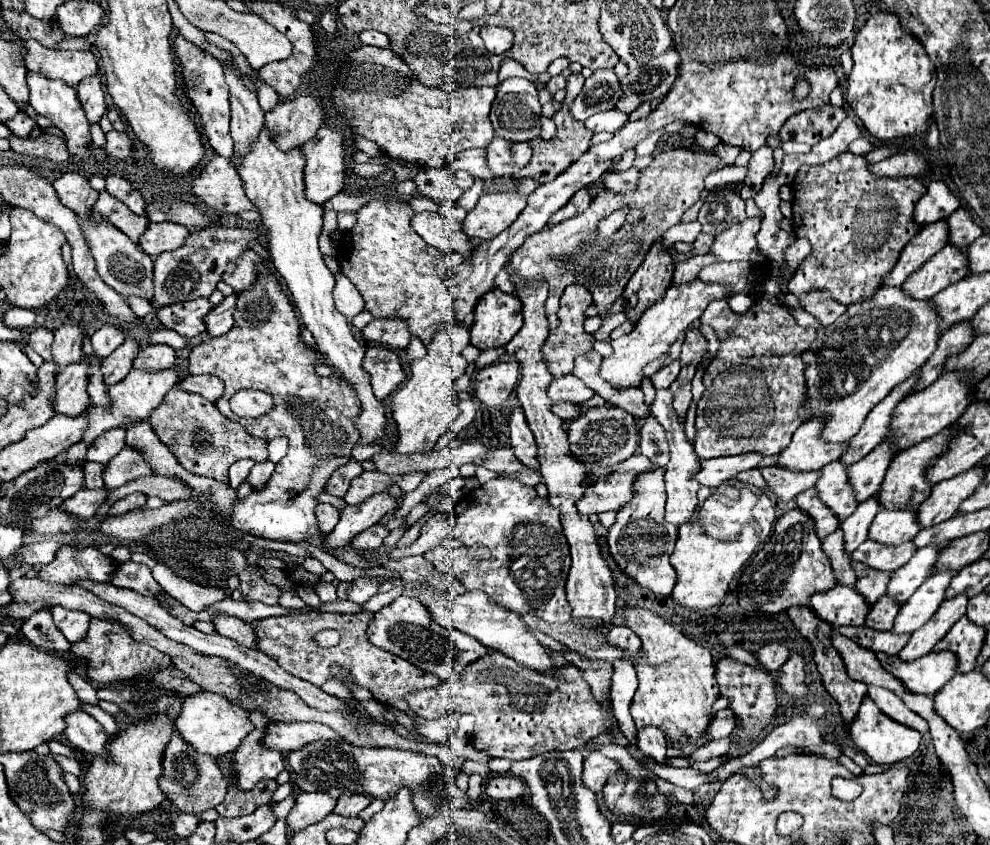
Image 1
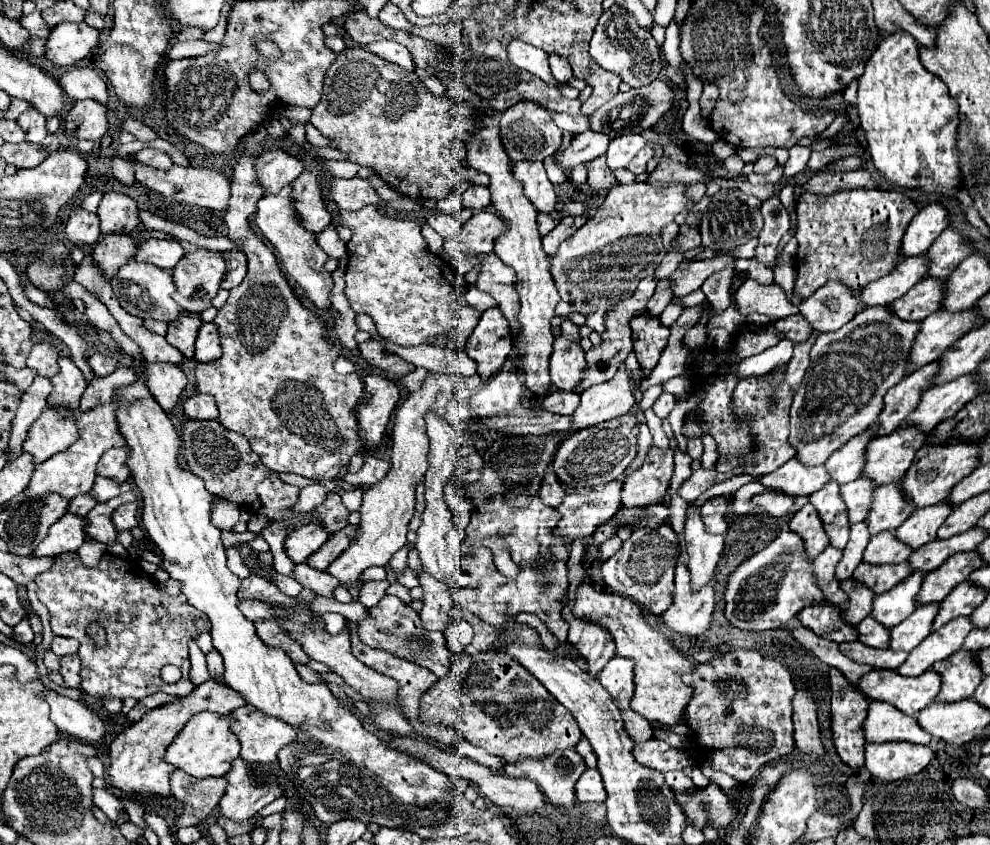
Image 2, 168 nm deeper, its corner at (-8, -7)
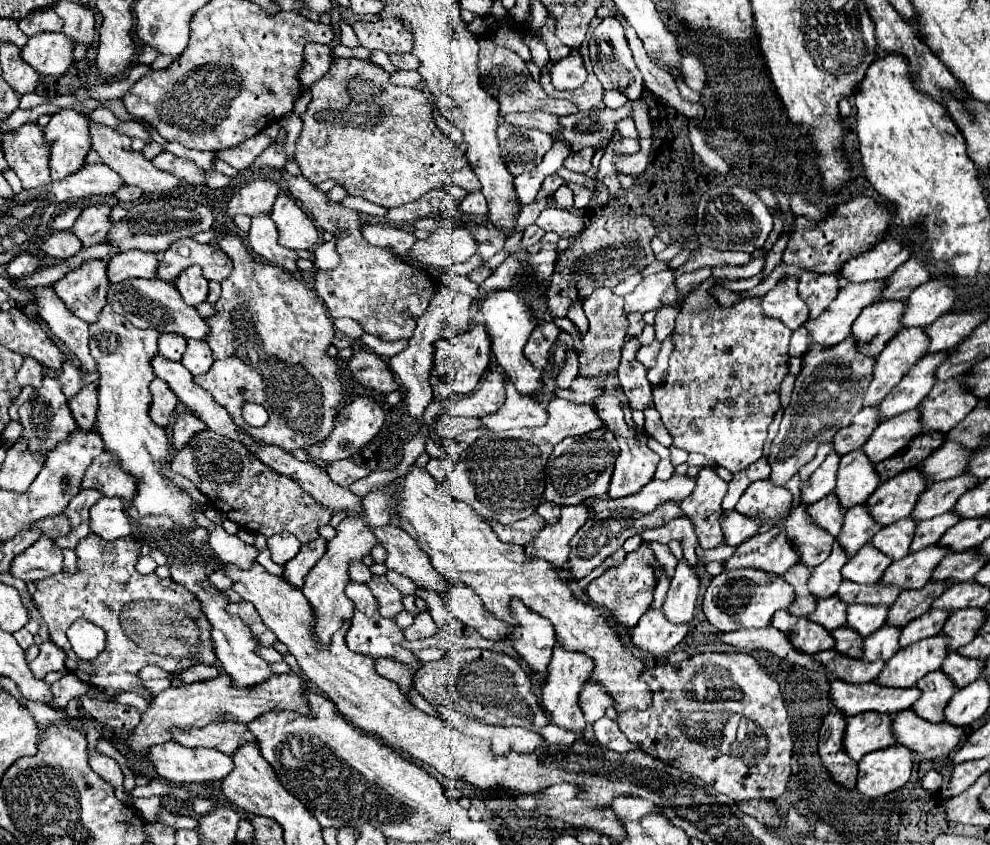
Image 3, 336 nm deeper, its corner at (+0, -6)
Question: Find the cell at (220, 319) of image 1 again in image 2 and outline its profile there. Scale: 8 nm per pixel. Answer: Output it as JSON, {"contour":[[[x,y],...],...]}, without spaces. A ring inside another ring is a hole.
{"contour":[[[206,322],[202,324],[202,328],[198,330],[198,338],[196,338],[196,354],[194,360],[198,364],[208,364],[218,360],[222,354],[220,350],[220,336],[216,330],[214,322]]]}

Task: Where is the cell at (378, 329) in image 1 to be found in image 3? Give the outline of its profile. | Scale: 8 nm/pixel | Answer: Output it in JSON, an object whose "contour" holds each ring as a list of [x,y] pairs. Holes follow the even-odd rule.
{"contour":[[[354,349],[354,355],[348,361],[348,369],[352,371],[358,383],[372,387],[376,391],[388,393],[400,387],[394,379],[394,373],[388,369],[388,365],[372,351]]]}

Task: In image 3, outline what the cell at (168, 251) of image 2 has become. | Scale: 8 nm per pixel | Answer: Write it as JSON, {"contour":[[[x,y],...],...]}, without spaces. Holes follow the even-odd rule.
{"contour":[[[132,249],[126,253],[118,253],[108,261],[108,279],[112,283],[130,279],[130,277],[156,277],[158,257],[152,251]]]}

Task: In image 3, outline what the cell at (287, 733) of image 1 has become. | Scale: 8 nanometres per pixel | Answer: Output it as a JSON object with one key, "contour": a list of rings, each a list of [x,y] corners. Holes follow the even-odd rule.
{"contour":[[[226,715],[224,719],[212,721],[202,729],[174,729],[174,741],[186,747],[212,747],[232,755],[242,745],[256,743],[256,737],[246,729],[244,723],[238,723]]]}

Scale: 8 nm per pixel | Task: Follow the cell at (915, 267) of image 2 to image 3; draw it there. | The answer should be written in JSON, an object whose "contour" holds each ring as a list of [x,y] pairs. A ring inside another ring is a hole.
{"contour":[[[874,279],[874,281],[864,281],[864,283],[850,283],[844,281],[840,285],[840,293],[838,297],[828,305],[828,309],[818,317],[818,319],[810,319],[804,323],[804,327],[810,331],[810,343],[820,343],[820,345],[836,345],[838,341],[844,341],[844,337],[850,335],[850,327],[854,323],[854,319],[858,317],[858,313],[866,307],[872,305],[874,301],[878,301],[882,297],[882,289],[886,289],[886,279]]]}

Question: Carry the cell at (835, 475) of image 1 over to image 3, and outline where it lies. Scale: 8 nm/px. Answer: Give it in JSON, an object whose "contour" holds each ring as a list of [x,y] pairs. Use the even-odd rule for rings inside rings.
{"contour":[[[800,505],[798,509],[794,509],[784,525],[798,553],[802,555],[804,565],[816,567],[828,559],[834,537],[826,533],[822,527],[814,525],[814,521],[808,515],[808,505]]]}

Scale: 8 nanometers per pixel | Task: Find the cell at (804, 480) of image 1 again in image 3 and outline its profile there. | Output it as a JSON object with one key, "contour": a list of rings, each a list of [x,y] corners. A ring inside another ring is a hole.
{"contour":[[[736,509],[724,511],[720,521],[722,521],[722,529],[724,529],[724,543],[728,543],[728,545],[744,543],[754,533],[758,533],[758,527],[762,525],[762,517],[746,517],[746,515],[738,513]]]}

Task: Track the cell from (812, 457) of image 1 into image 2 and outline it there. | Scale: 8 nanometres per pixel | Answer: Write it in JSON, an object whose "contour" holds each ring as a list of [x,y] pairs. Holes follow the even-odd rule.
{"contour":[[[792,458],[786,462],[786,466],[762,476],[760,484],[788,496],[808,496],[820,490],[828,482],[828,478],[830,476],[826,474],[824,466],[806,468],[796,458]]]}

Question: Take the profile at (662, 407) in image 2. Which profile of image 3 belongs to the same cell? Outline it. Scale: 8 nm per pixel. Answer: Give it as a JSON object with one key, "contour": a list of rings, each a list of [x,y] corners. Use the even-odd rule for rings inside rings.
{"contour":[[[648,407],[648,409],[644,411],[644,415],[646,415],[644,427],[646,427],[648,435],[652,435],[654,439],[658,439],[662,445],[670,447],[670,445],[672,445],[672,437],[670,437],[670,433],[666,433],[666,427],[662,425],[662,421],[660,421],[660,417],[658,417],[658,411],[654,411],[652,407]]]}

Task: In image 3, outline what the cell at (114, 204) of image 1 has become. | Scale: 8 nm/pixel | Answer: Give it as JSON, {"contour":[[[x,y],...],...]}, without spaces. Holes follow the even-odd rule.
{"contour":[[[88,259],[78,269],[68,271],[64,279],[54,283],[56,295],[66,307],[86,323],[96,321],[98,311],[106,305],[108,291],[108,261]]]}

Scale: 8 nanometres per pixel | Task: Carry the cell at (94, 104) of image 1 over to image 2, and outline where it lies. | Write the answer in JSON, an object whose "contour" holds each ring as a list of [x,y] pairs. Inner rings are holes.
{"contour":[[[78,100],[64,118],[64,134],[76,140],[100,140],[108,132],[106,108],[94,100]]]}

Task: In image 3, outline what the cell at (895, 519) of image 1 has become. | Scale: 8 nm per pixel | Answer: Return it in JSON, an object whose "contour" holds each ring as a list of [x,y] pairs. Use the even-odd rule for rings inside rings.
{"contour":[[[866,543],[858,551],[858,555],[850,557],[850,561],[842,567],[842,577],[856,583],[876,583],[890,563],[890,557],[878,551],[872,543]]]}

